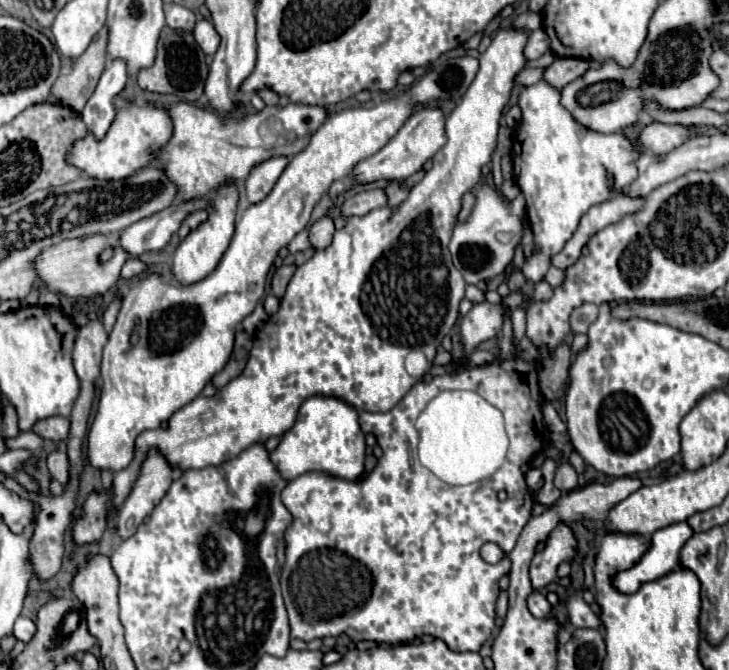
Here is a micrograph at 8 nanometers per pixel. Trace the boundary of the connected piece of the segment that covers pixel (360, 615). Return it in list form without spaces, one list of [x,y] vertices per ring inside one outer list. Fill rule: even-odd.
[[[520,357],[496,361],[484,367],[460,365],[452,375],[434,377],[430,383],[416,383],[410,393],[388,413],[360,411],[360,427],[364,433],[372,433],[384,451],[376,467],[364,479],[346,481],[326,473],[306,473],[292,479],[280,495],[284,507],[292,515],[292,523],[284,533],[286,563],[282,565],[280,575],[282,597],[290,617],[290,635],[306,643],[312,639],[348,635],[354,643],[376,641],[390,645],[432,635],[442,639],[452,651],[478,651],[494,629],[494,605],[500,593],[498,581],[510,571],[508,555],[500,563],[490,565],[480,557],[480,547],[492,541],[500,545],[504,553],[512,551],[534,507],[532,493],[524,481],[522,465],[540,451],[542,429],[546,429],[536,365],[524,363]],[[454,389],[466,389],[482,395],[482,399],[498,407],[504,415],[510,439],[508,455],[502,467],[482,483],[458,487],[442,483],[420,465],[410,447],[406,427],[416,423],[418,415],[424,411],[426,403],[434,399],[434,395]],[[500,489],[506,489],[506,501],[498,501],[496,493]]]

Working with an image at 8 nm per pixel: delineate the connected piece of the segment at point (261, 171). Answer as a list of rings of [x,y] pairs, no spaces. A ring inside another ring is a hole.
[[[272,157],[260,165],[256,165],[246,179],[246,193],[250,203],[260,203],[274,187],[278,177],[288,165],[288,157]]]

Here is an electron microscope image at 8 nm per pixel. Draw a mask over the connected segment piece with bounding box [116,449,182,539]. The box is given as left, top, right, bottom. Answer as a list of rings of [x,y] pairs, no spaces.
[[[152,449],[142,465],[142,473],[136,485],[132,487],[128,499],[116,515],[116,535],[120,539],[128,539],[130,535],[134,535],[138,525],[152,513],[154,505],[160,503],[170,483],[180,475],[182,471],[170,469],[168,463],[158,455],[158,451]]]

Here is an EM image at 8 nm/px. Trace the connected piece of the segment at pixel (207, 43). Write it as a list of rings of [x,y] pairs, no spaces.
[[[200,19],[196,23],[196,27],[194,27],[194,39],[202,47],[202,51],[208,53],[208,55],[214,55],[216,49],[218,49],[218,45],[220,45],[220,35],[216,33],[214,25],[210,21],[206,21],[206,19]]]

